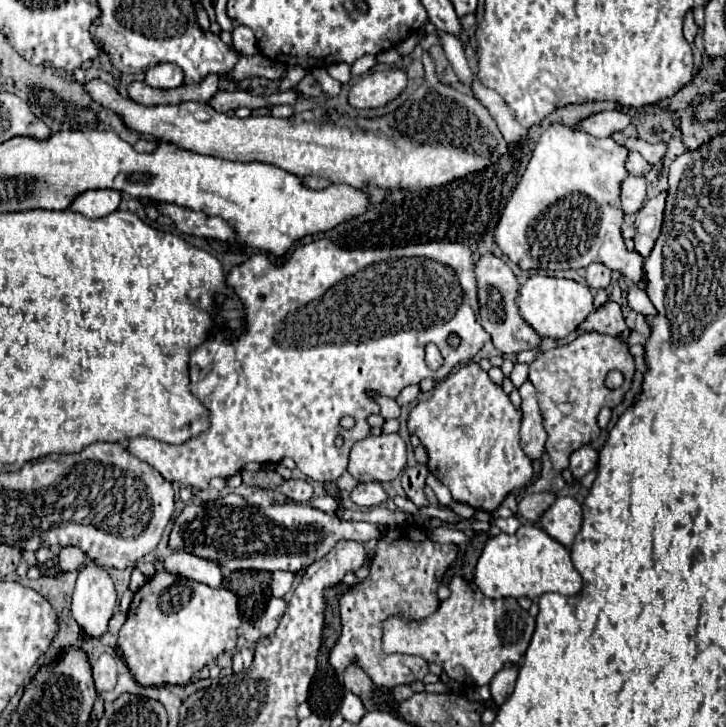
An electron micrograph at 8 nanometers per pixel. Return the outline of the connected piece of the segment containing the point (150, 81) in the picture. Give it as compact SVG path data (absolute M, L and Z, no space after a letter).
M161 63L159 67L151 67L145 73L145 83L159 89L171 89L183 85L183 71L179 65L173 63Z

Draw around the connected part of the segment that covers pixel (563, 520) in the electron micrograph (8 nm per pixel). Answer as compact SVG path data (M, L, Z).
M557 497L557 501L543 513L541 527L561 545L571 547L581 529L581 505L575 497Z

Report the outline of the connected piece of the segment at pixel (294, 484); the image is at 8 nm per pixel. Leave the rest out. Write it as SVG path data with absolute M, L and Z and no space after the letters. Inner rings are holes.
M287 479L283 481L279 491L295 503L309 503L309 499L313 497L313 487L305 479Z

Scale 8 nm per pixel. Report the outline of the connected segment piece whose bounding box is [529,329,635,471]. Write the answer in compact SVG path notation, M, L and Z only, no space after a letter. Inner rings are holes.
M625 329L619 335L603 335L603 333L583 333L577 339L573 339L567 345L549 349L541 353L529 369L529 381L537 389L537 401L543 415L543 425L547 431L547 453L551 457L551 463L557 471L563 471L569 467L569 455L571 451L577 451L591 443L593 437L599 433L597 415L603 407L617 407L625 393L631 389L633 375L635 375L635 361L629 353L627 337L629 329ZM611 369L619 369L625 375L625 383L619 389L607 389L605 387L605 375ZM559 403L573 403L573 411L565 417L557 405Z

